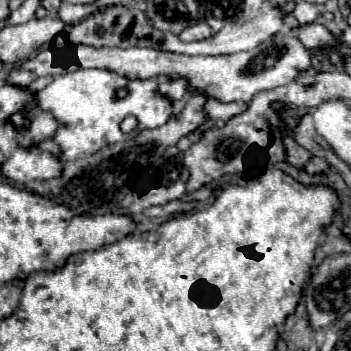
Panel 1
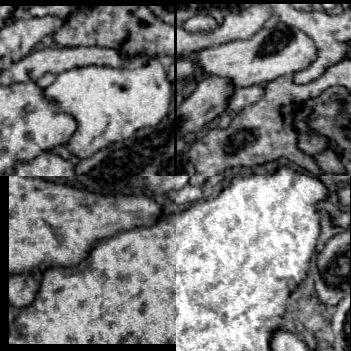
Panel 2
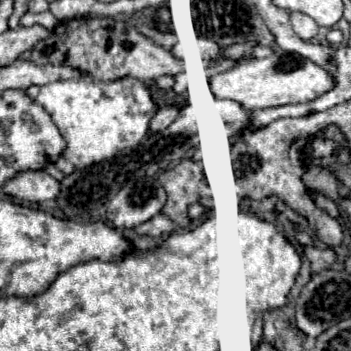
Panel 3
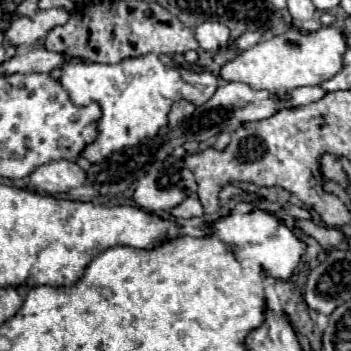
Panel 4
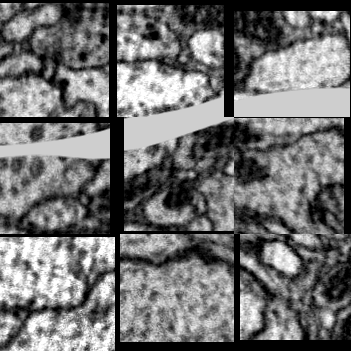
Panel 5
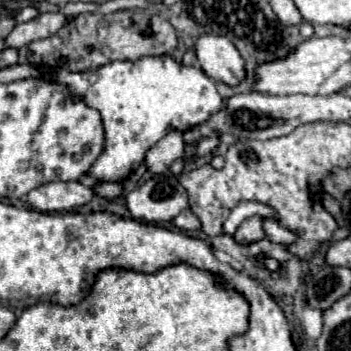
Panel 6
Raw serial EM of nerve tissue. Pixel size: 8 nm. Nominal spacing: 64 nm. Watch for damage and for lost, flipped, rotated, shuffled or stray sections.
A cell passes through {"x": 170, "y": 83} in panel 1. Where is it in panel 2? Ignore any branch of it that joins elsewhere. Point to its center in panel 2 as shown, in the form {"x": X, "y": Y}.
{"x": 183, "y": 69}

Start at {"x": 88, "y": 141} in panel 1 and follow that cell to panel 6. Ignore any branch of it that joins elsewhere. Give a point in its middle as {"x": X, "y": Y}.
{"x": 140, "y": 100}

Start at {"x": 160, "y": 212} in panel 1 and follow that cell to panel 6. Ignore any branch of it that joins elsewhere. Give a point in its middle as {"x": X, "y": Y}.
{"x": 186, "y": 221}

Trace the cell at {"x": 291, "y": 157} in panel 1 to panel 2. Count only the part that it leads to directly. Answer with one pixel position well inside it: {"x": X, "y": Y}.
{"x": 309, "y": 143}

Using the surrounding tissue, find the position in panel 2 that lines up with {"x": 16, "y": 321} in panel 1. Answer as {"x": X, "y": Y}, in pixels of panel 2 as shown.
{"x": 35, "y": 310}

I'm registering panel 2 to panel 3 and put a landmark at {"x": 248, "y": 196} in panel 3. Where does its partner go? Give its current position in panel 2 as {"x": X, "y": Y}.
{"x": 257, "y": 170}

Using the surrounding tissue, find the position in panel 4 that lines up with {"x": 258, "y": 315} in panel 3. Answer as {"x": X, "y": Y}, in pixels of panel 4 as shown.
{"x": 264, "y": 299}

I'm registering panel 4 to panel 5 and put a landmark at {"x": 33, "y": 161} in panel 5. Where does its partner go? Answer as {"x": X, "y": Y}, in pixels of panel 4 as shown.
{"x": 40, "y": 135}

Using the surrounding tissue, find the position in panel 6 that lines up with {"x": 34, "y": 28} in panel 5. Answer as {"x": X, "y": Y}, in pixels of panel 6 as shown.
{"x": 34, "y": 41}

